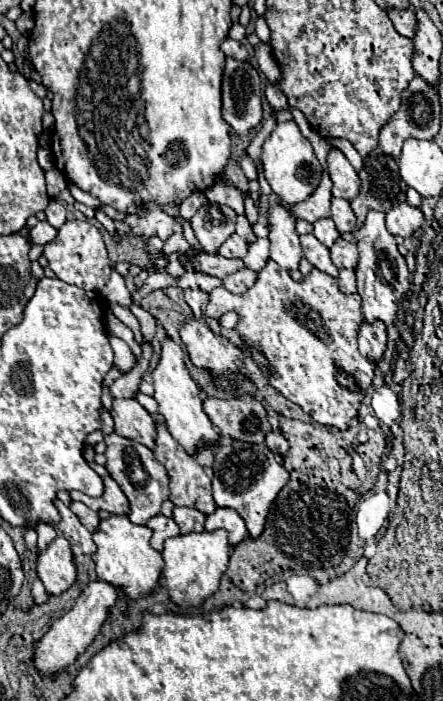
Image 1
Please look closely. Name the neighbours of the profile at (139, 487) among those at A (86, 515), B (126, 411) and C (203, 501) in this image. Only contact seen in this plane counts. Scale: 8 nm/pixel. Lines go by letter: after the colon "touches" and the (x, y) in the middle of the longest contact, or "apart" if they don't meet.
A: apart
B: touches (133, 440)
C: touches (166, 472)

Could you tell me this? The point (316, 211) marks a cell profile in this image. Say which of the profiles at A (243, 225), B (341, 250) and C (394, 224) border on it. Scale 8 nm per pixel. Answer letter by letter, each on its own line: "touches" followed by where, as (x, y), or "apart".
A: apart
B: apart
C: apart

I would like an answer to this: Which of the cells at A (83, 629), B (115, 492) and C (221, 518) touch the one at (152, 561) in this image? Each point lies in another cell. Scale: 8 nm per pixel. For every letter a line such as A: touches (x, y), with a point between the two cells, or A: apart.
A: touches (110, 585)
B: touches (119, 515)
C: apart

